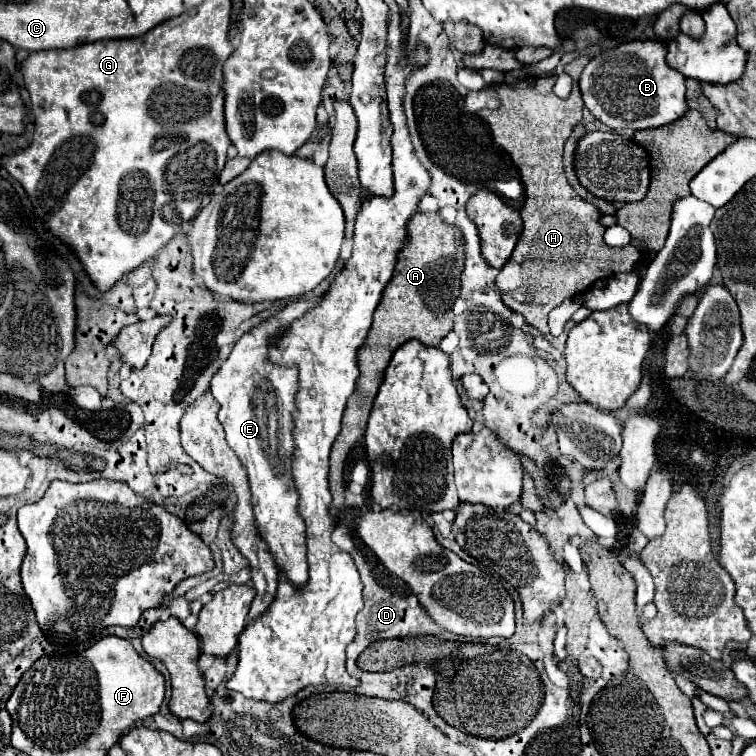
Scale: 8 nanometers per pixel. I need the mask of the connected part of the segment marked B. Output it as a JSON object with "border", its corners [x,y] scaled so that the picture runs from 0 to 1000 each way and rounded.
{"border":[[[837,53],[782,77],[769,98],[769,124],[779,148],[808,172],[872,169],[909,148],[906,103],[880,82],[880,58]]]}

